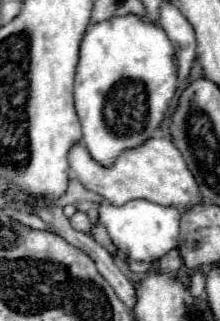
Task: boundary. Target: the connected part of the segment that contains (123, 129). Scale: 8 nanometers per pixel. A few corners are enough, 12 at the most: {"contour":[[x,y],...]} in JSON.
{"contour":[[89,24],[75,110],[95,162],[153,138],[177,90],[163,28]]}

